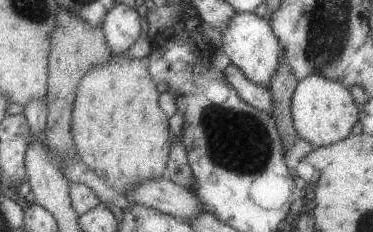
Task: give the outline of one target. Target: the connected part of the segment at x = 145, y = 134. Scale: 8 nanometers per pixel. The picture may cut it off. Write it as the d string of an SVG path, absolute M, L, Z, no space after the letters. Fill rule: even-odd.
M113 53L111 58L103 65L96 65L81 79L72 110L72 133L77 156L83 164L111 188L128 196L137 185L166 176L172 134L169 133L169 118L159 107L161 93L149 74L145 57L133 58L126 53Z

